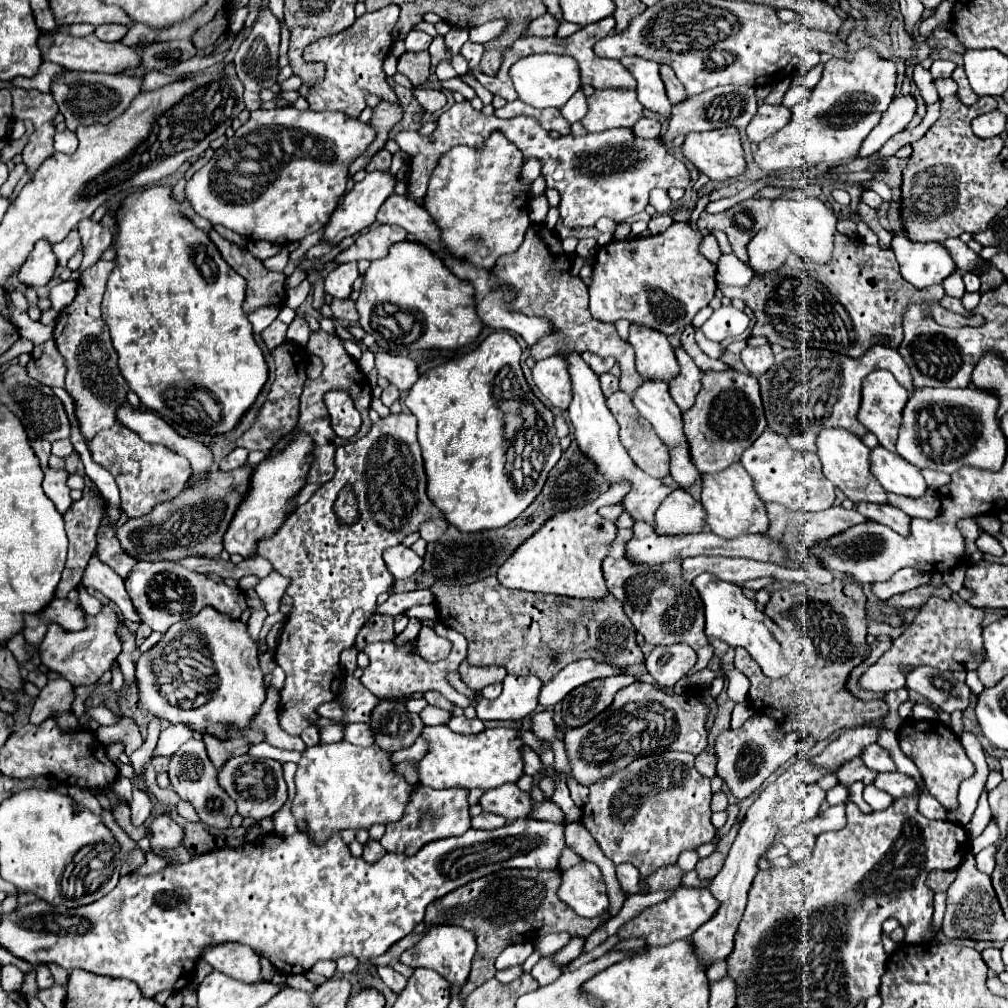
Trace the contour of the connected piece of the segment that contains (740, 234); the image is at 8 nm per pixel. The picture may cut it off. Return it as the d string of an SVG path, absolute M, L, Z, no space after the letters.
M745 199L721 213L707 213L699 215L699 229L721 229L727 233L729 243L733 245L733 253L741 261L749 261L747 243L749 239L771 221L771 199Z

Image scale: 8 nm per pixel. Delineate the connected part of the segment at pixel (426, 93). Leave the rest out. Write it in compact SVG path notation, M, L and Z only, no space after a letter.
M413 89L417 101L421 103L421 107L429 113L441 111L447 105L447 97L443 95L443 91L437 89Z

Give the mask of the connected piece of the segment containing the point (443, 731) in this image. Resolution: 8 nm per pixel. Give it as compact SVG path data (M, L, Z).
M447 725L423 727L421 737L427 741L427 753L423 759L415 761L419 783L445 789L445 787L465 787L465 789L493 789L503 783L515 783L523 773L523 761L519 747L523 745L515 729L485 729L477 735L453 733Z

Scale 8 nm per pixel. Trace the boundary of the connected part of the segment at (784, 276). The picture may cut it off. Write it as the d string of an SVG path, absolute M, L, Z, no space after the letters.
M843 233L835 235L829 263L819 265L801 259L799 255L789 255L777 271L755 275L747 287L727 291L729 297L741 299L755 313L757 321L751 329L753 337L763 335L769 343L779 343L783 347L817 347L849 357L863 355L875 343L899 347L903 341L903 309L911 302L927 301L933 319L947 327L983 323L981 315L965 317L939 307L937 301L943 293L941 285L917 289L911 283L905 283L891 249L869 247L861 239L855 237L851 241Z

